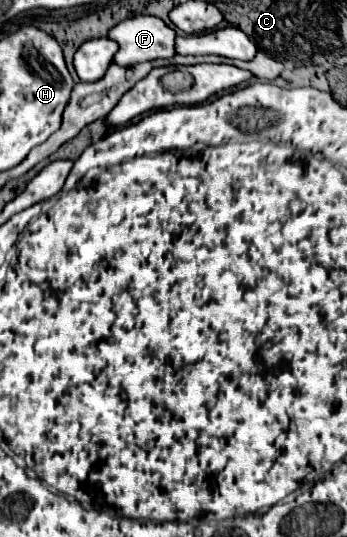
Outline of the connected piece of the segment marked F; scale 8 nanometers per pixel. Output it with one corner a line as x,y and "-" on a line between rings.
156,16
126,18
108,32
108,38
118,44
114,64
126,68
156,58
172,58
176,54
174,30

